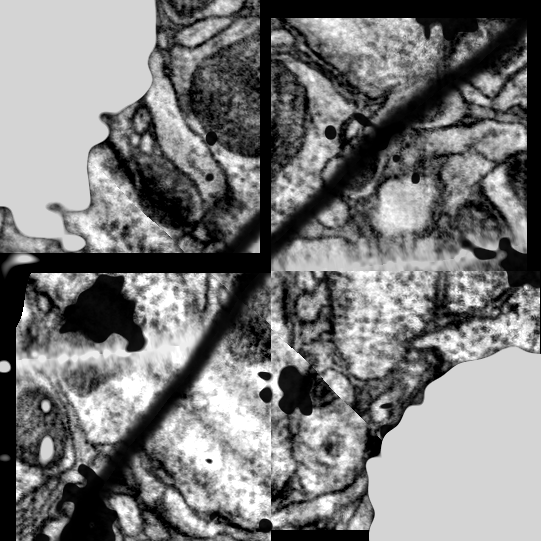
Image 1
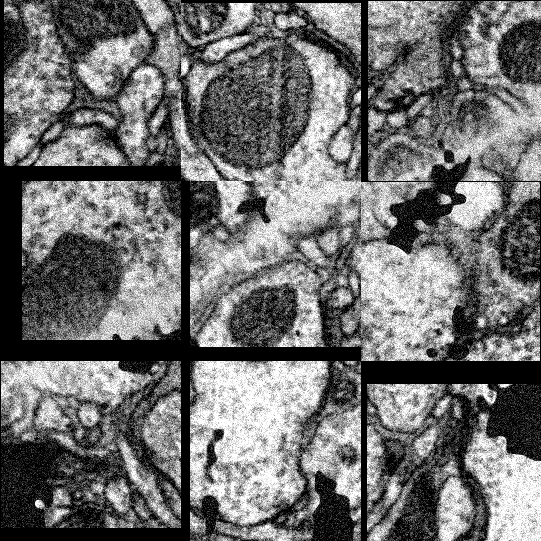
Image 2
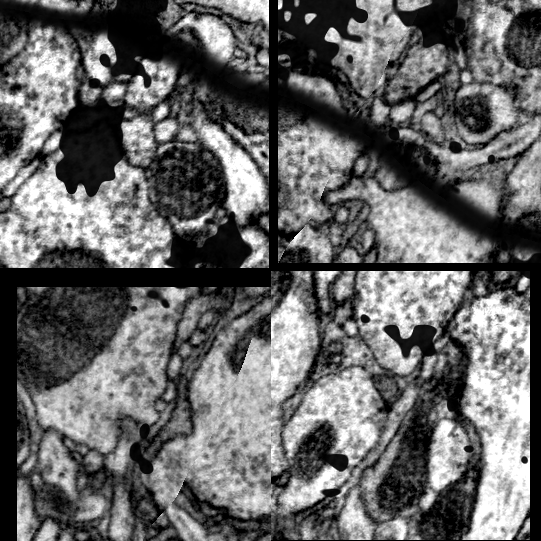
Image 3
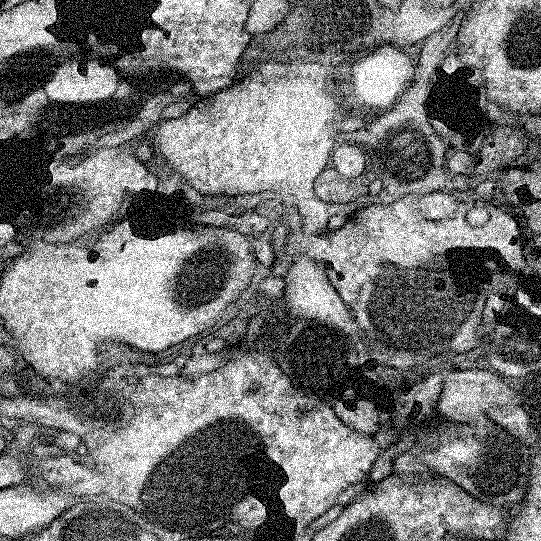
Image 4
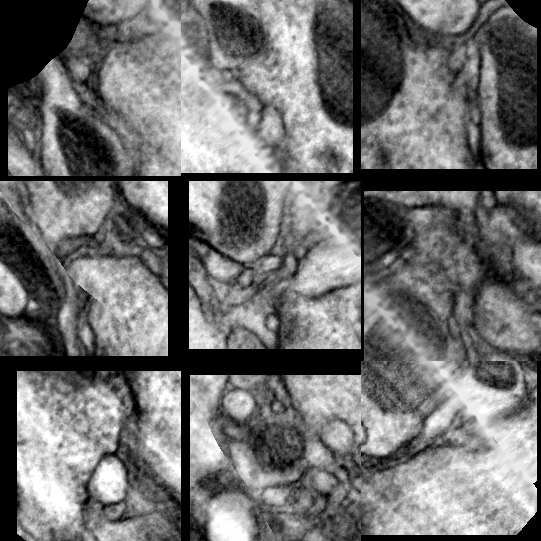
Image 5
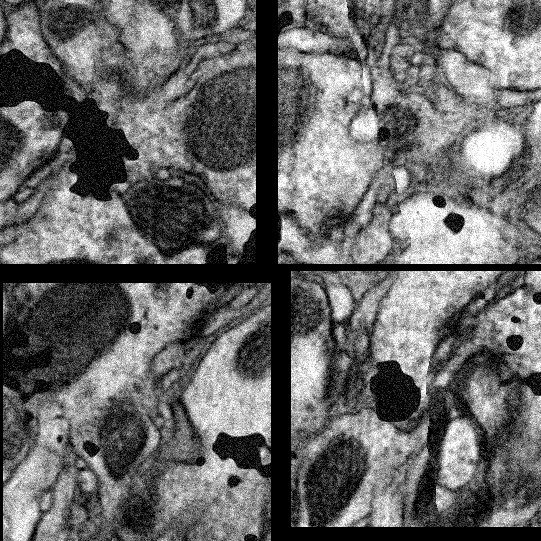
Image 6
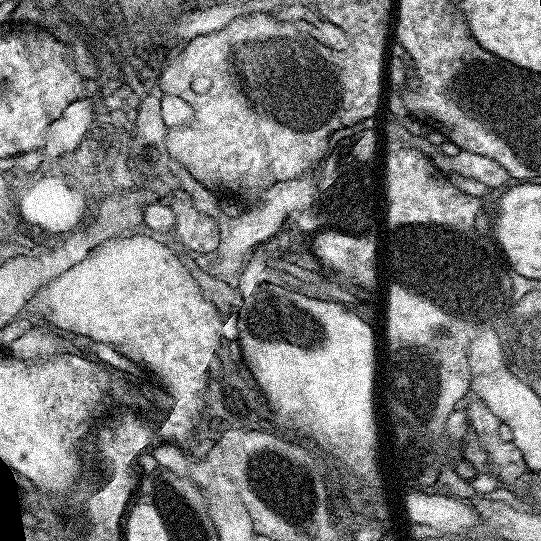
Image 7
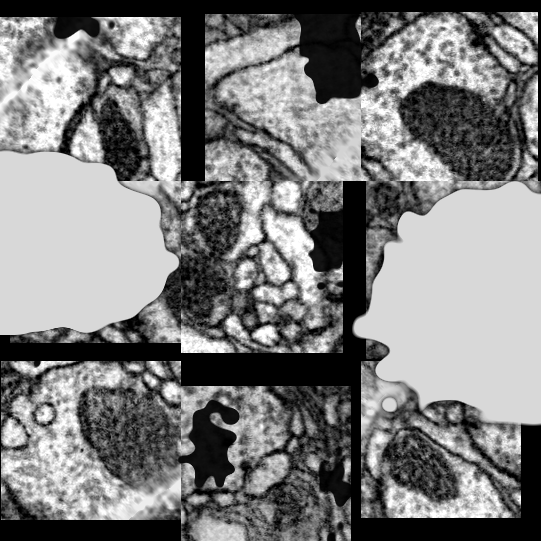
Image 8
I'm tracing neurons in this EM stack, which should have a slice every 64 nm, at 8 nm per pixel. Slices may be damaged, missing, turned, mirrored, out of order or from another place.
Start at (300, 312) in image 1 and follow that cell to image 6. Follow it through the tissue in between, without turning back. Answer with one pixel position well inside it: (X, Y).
(364, 318)

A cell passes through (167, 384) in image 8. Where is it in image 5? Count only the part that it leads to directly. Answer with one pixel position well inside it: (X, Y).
(463, 302)

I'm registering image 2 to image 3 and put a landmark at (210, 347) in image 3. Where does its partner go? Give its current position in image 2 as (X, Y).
(211, 309)

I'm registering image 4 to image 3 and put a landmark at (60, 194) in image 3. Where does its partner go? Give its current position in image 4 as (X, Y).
(311, 479)

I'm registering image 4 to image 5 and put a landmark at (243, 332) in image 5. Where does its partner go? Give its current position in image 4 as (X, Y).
(321, 196)

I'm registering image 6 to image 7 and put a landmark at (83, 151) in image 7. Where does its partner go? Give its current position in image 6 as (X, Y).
(453, 98)

